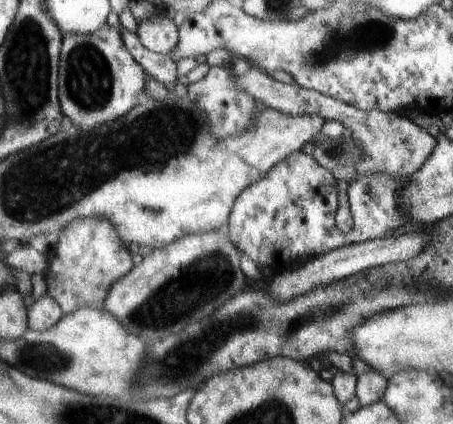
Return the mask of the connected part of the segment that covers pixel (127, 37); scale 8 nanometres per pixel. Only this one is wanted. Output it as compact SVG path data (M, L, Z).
M119 27L122 33L122 41L124 46L134 60L146 71L146 74L154 77L159 83L165 87L170 87L172 83L179 82L184 75L184 71L180 71L177 64L168 56L160 55L146 49L142 46L138 35L131 33L128 29Z

